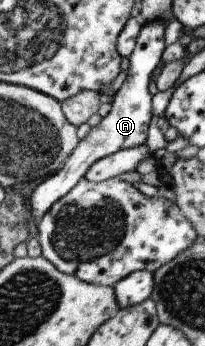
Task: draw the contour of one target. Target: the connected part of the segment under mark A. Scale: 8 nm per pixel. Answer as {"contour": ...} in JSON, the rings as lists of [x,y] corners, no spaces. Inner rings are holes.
{"contour":[[[151,21],[144,23],[139,28],[139,33],[128,56],[128,70],[126,79],[115,92],[111,103],[111,109],[101,118],[95,127],[83,139],[79,139],[72,152],[66,157],[62,168],[51,177],[47,177],[36,185],[30,195],[31,214],[34,218],[40,218],[57,200],[60,200],[77,182],[84,176],[88,167],[98,159],[111,155],[120,149],[129,149],[144,144],[148,122],[152,120],[150,111],[150,97],[148,93],[148,81],[152,72],[161,62],[161,54],[164,48],[163,30],[166,23]]]}

